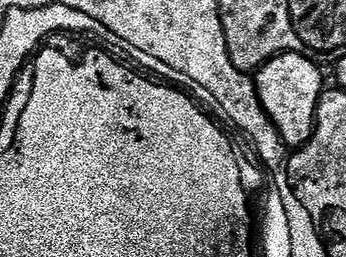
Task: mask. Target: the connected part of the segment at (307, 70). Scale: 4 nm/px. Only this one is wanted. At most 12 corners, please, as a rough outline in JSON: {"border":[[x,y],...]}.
{"border":[[285,52],[253,81],[290,149],[312,136],[325,89],[316,61]]}

